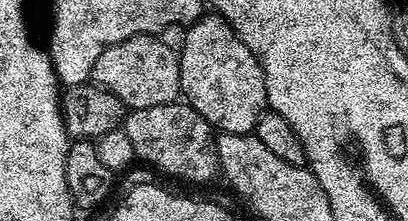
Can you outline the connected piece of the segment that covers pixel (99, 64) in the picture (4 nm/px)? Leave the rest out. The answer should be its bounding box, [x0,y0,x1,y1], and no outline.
[91,35,181,111]

